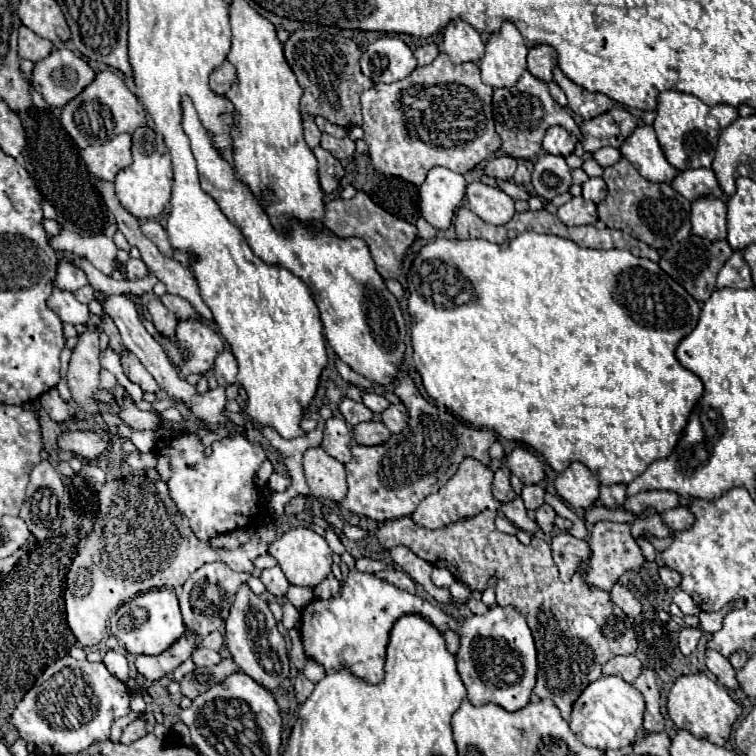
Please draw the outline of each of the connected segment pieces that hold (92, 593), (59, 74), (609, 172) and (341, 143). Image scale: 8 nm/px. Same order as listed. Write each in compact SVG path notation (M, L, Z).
M146 476L108 480L98 492L98 502L100 512L94 520L94 532L84 540L68 570L64 592L68 626L84 648L100 644L108 630L110 612L122 602L150 588L178 588L194 570L214 560L222 560L236 572L252 572L254 560L266 554L268 546L280 536L280 520L274 518L236 550L214 550L194 536L186 516L174 508L166 482L152 482Z
M62 48L36 62L32 86L50 106L64 106L76 98L94 78L96 74L86 60L78 58L72 50Z
M620 158L614 166L604 168L602 180L606 182L608 194L598 204L598 218L608 228L630 232L630 236L650 244L656 250L670 248L670 244L690 236L690 200L678 194L670 184L658 184L638 176L638 170L626 158Z
M322 134L322 142L320 146L324 150L328 150L332 156L336 156L338 160L344 160L344 158L350 158L354 152L356 152L356 146L354 142L346 136L346 138L334 138L330 134Z

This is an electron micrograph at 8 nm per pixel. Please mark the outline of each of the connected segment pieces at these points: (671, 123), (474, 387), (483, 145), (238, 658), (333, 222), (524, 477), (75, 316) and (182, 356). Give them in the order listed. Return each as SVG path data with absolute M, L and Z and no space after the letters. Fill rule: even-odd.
M666 90L658 96L658 108L656 108L656 120L654 120L654 132L658 136L660 148L666 156L666 160L676 168L676 170L686 170L686 168L710 168L718 136L722 128L738 118L738 110L730 104L718 104L718 106L708 106L700 98L692 94L682 94L676 90ZM712 112L714 124L708 124L708 114Z
M524 232L506 244L492 244L488 240L446 240L436 238L428 242L408 272L408 312L412 316L412 346L416 370L422 376L430 398L450 408L463 421L476 428L490 428L506 440L516 440L538 450L556 472L564 472L574 460L586 464L600 480L600 484L628 484L640 476L654 460L668 458L680 442L694 404L704 394L702 380L686 370L678 358L676 348L698 324L698 302L658 264L634 256L630 250L594 250L580 248L576 242L552 236Z
M444 52L428 66L416 68L406 80L392 84L374 84L370 90L362 92L362 116L364 116L364 140L370 146L372 166L386 174L398 176L414 186L420 186L434 166L450 168L458 174L466 174L480 162L494 156L502 144L494 130L492 120L492 92L494 88L480 80L480 68L474 62L454 64Z
M244 584L232 604L230 616L226 620L226 646L234 658L234 662L252 676L258 684L262 684L268 690L274 690L280 686L282 680L290 674L288 664L288 650L284 636L276 628L276 620L268 608L268 602L256 594L250 592L250 588Z
M358 192L350 200L334 198L332 202L328 202L322 224L330 232L336 232L338 236L360 236L360 238L364 238L370 252L372 252L372 258L376 262L380 276L386 278L386 280L388 278L400 278L404 256L408 254L410 246L414 244L414 240L418 236L418 230L416 230L414 224L388 214L380 206L376 206L364 192Z
M516 446L506 456L506 466L524 484L538 484L544 478L544 464L542 464L542 460L534 452L530 452L528 448L522 448L522 446Z
M54 286L50 298L48 298L48 308L52 308L62 322L70 322L70 324L86 324L89 319L90 311L86 304L78 304L78 300L74 298L72 292L60 290L58 286Z
M200 318L180 320L174 336L158 334L154 338L168 354L170 364L180 378L210 370L216 354L224 348L224 340L218 336L218 332L206 326Z

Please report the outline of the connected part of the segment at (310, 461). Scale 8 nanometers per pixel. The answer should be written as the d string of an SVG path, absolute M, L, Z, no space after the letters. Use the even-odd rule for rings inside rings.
M322 448L304 452L304 474L314 498L328 498L340 502L346 496L346 470L344 464L328 456Z

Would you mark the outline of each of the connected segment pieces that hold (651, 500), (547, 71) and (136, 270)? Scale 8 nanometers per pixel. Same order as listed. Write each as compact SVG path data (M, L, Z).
M644 490L638 492L638 496L628 498L622 506L626 512L642 514L646 508L654 508L656 512L664 512L678 506L678 494L670 490Z
M536 44L528 50L528 70L544 80L550 82L552 80L552 68L556 66L556 50L548 44Z
M128 258L128 262L122 266L122 270L126 272L128 280L138 280L138 278L144 278L148 274L146 264L142 260L136 260L136 258Z

